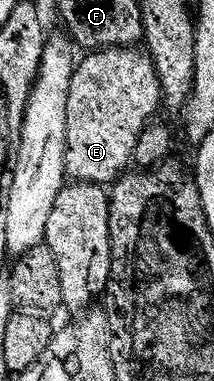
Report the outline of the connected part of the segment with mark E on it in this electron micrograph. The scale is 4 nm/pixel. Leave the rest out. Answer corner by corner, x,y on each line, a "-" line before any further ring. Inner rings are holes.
109,47
88,51
73,68
70,91
66,95
64,172
69,178
111,183
129,168
139,133
157,116
156,108
162,105
152,58
138,50

